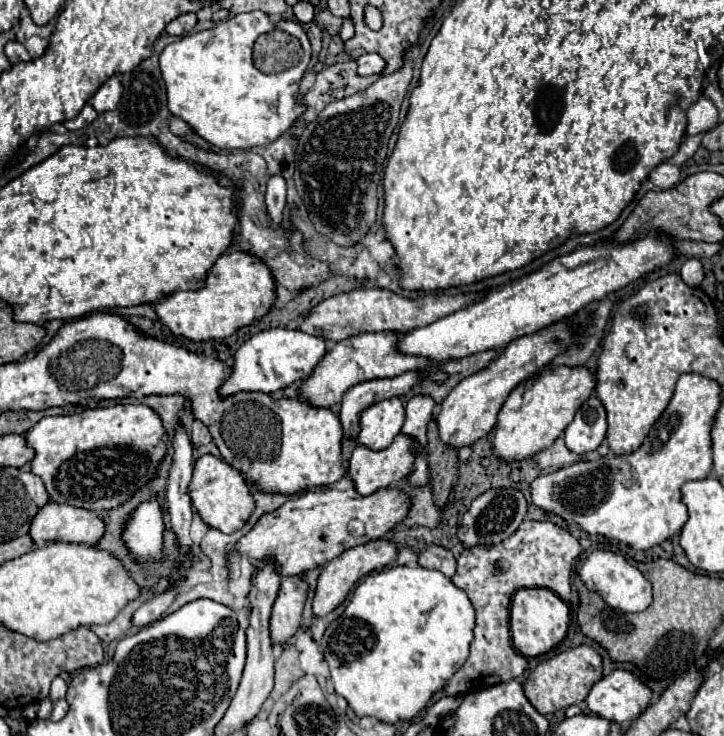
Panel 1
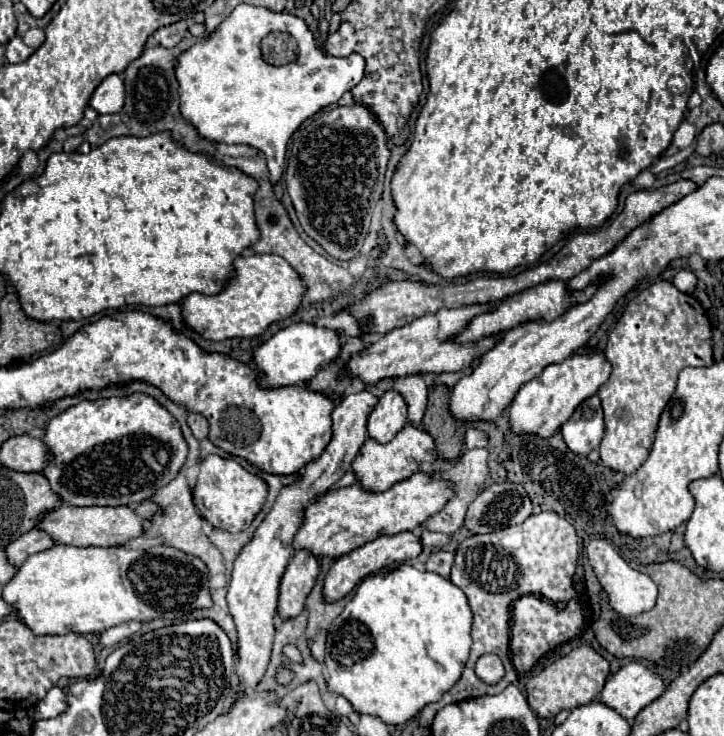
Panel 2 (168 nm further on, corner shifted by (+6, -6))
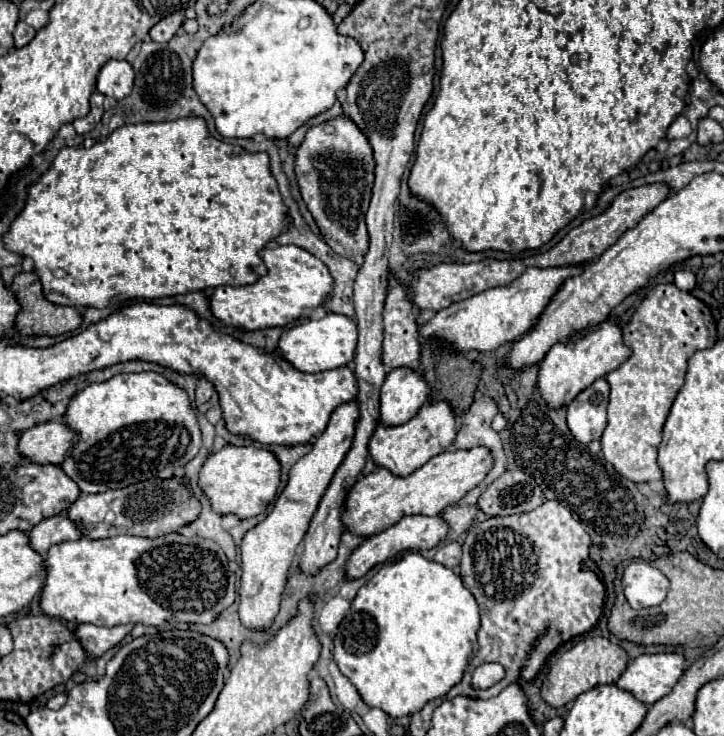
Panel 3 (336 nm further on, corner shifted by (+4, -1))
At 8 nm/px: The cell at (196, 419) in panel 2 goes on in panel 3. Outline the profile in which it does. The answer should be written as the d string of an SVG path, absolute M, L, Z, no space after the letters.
M199 377L199 383L197 383L197 391L195 391L195 405L199 411L207 411L211 409L213 405L219 403L219 395L217 395L217 389L213 387L211 381L207 381L205 377Z

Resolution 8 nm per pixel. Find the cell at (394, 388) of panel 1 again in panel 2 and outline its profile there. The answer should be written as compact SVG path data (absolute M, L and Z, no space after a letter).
M361 390L361 392L345 396L337 404L331 416L333 418L333 438L329 446L317 460L305 466L301 478L293 486L285 486L281 490L273 510L267 514L263 524L255 530L253 538L249 540L249 544L241 550L241 554L235 560L229 594L227 594L227 604L229 604L231 616L237 626L237 634L239 634L239 656L235 664L239 684L233 688L233 702L239 700L241 694L245 694L247 690L253 690L269 666L271 642L275 634L273 618L277 612L279 580L285 572L285 566L295 554L291 542L293 542L295 532L299 530L299 524L303 518L301 514L307 504L323 496L351 468L351 462L355 460L361 444L367 440L365 424L367 424L369 414L377 406L377 402L379 398L375 394L371 394L369 390Z

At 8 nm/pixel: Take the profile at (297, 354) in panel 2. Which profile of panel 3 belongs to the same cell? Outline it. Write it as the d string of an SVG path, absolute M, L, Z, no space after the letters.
M327 313L321 319L309 319L289 331L285 331L279 339L281 355L295 365L299 371L319 373L327 369L337 369L355 359L357 347L357 323L341 313Z

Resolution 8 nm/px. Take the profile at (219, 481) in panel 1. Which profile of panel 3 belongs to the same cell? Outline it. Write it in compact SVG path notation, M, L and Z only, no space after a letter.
M225 445L221 451L209 455L201 473L199 485L205 495L211 499L211 505L221 515L237 515L241 519L255 517L267 509L267 505L275 499L281 483L281 465L277 457L267 449L257 447L235 447Z

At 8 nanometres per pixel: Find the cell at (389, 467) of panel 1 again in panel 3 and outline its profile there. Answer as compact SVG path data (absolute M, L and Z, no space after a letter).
M429 401L421 407L421 411L403 425L381 425L375 429L371 437L371 457L377 465L389 469L395 475L411 475L415 469L425 465L431 457L447 451L457 437L457 417L453 407L447 401Z

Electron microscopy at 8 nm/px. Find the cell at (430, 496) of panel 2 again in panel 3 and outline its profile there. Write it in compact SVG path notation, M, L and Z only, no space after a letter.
M479 445L473 449L443 451L407 477L399 477L383 467L377 467L371 475L361 477L355 487L351 487L343 523L349 531L355 531L355 535L371 537L389 529L405 515L439 515L445 507L459 503L475 485L483 483L493 463L491 451Z

